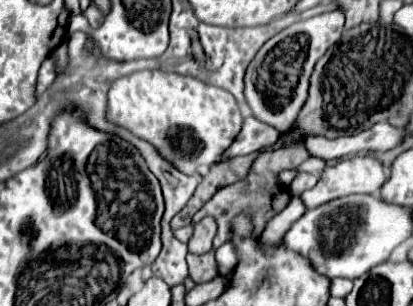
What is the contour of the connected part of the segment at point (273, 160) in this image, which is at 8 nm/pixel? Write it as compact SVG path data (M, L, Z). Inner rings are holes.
M303 144L299 146L287 146L287 148L281 148L281 150L275 150L275 152L265 152L261 154L255 164L251 166L251 172L245 180L239 180L231 186L225 186L221 190L217 190L217 194L193 216L193 222L199 222L203 216L213 216L219 230L217 230L217 236L215 236L215 242L213 242L213 250L221 244L225 244L229 238L231 238L231 220L239 214L239 212L251 212L251 218L253 218L253 226L255 226L255 232L263 232L265 224L275 216L279 214L291 200L289 192L283 190L277 182L277 174L283 172L283 170L297 170L305 160L309 158L309 152L305 150Z

